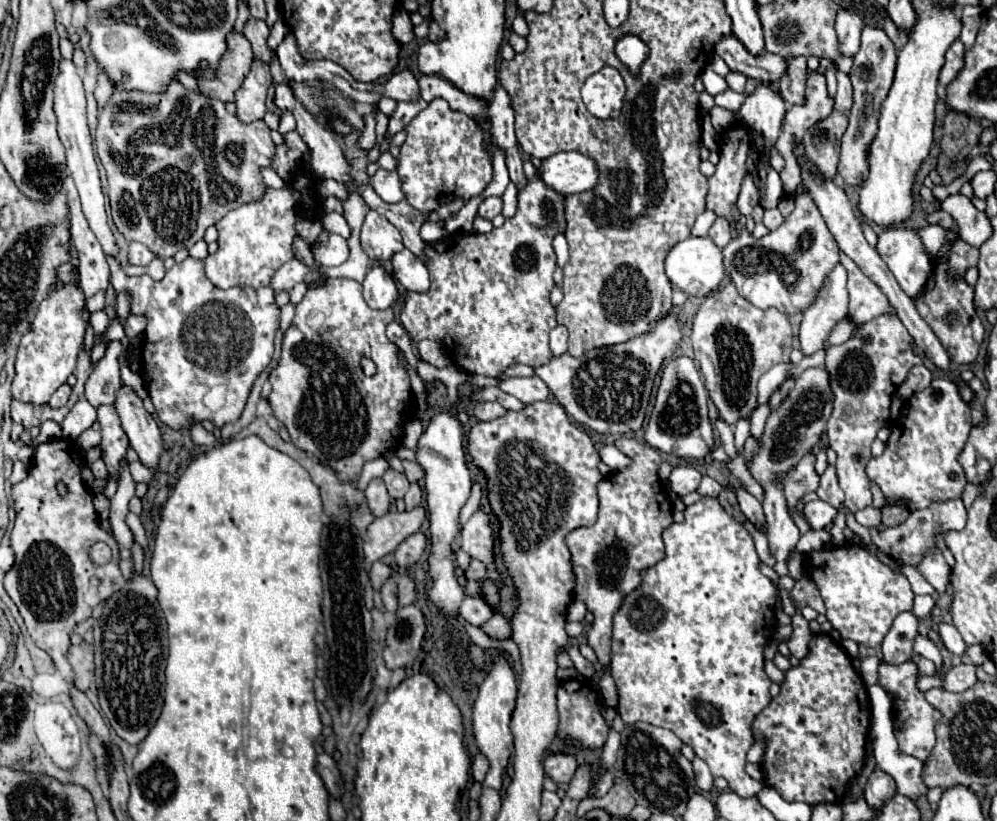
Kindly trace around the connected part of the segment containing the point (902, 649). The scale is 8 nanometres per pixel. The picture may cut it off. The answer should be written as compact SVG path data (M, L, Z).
M903 612L893 620L889 634L883 640L883 660L889 664L901 664L913 656L913 638L917 636L917 616Z

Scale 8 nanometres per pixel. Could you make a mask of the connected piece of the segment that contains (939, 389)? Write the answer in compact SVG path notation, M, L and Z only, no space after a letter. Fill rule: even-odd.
M935 378L925 390L905 400L899 418L891 428L885 452L871 458L865 472L869 480L881 488L887 504L905 502L911 512L927 508L933 502L961 498L967 480L957 462L957 454L967 442L971 426L971 410L961 398L959 384Z

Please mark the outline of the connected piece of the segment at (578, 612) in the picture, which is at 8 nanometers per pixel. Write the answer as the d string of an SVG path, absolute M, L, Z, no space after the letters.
M573 600L573 604L569 606L569 612L567 612L567 620L583 620L585 618L585 612L587 612L587 606L581 602L581 600Z

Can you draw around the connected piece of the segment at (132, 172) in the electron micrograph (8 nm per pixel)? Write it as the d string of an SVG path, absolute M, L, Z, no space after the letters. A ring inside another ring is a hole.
M177 80L169 82L167 90L157 94L121 90L115 86L111 98L99 112L95 144L107 172L111 214L117 230L127 240L145 244L159 258L171 258L177 250L191 248L203 238L205 230L219 222L227 212L245 202L257 200L265 188L259 168L269 166L271 156L275 154L269 126L265 126L263 120L243 124L225 110L221 100L193 92ZM131 152L141 156L141 168L131 168Z

